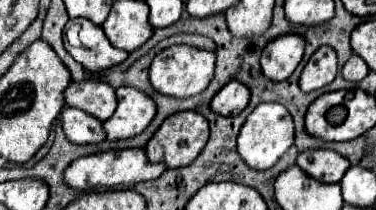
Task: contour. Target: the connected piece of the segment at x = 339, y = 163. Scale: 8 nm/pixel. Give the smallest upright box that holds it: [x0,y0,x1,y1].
[297,148,351,182]

